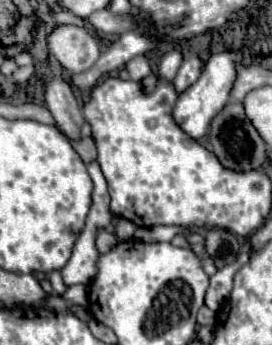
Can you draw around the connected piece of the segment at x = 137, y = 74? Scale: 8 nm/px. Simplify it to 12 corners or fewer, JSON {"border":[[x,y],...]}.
{"border":[[145,55],[133,57],[125,67],[131,79],[151,73]]}

